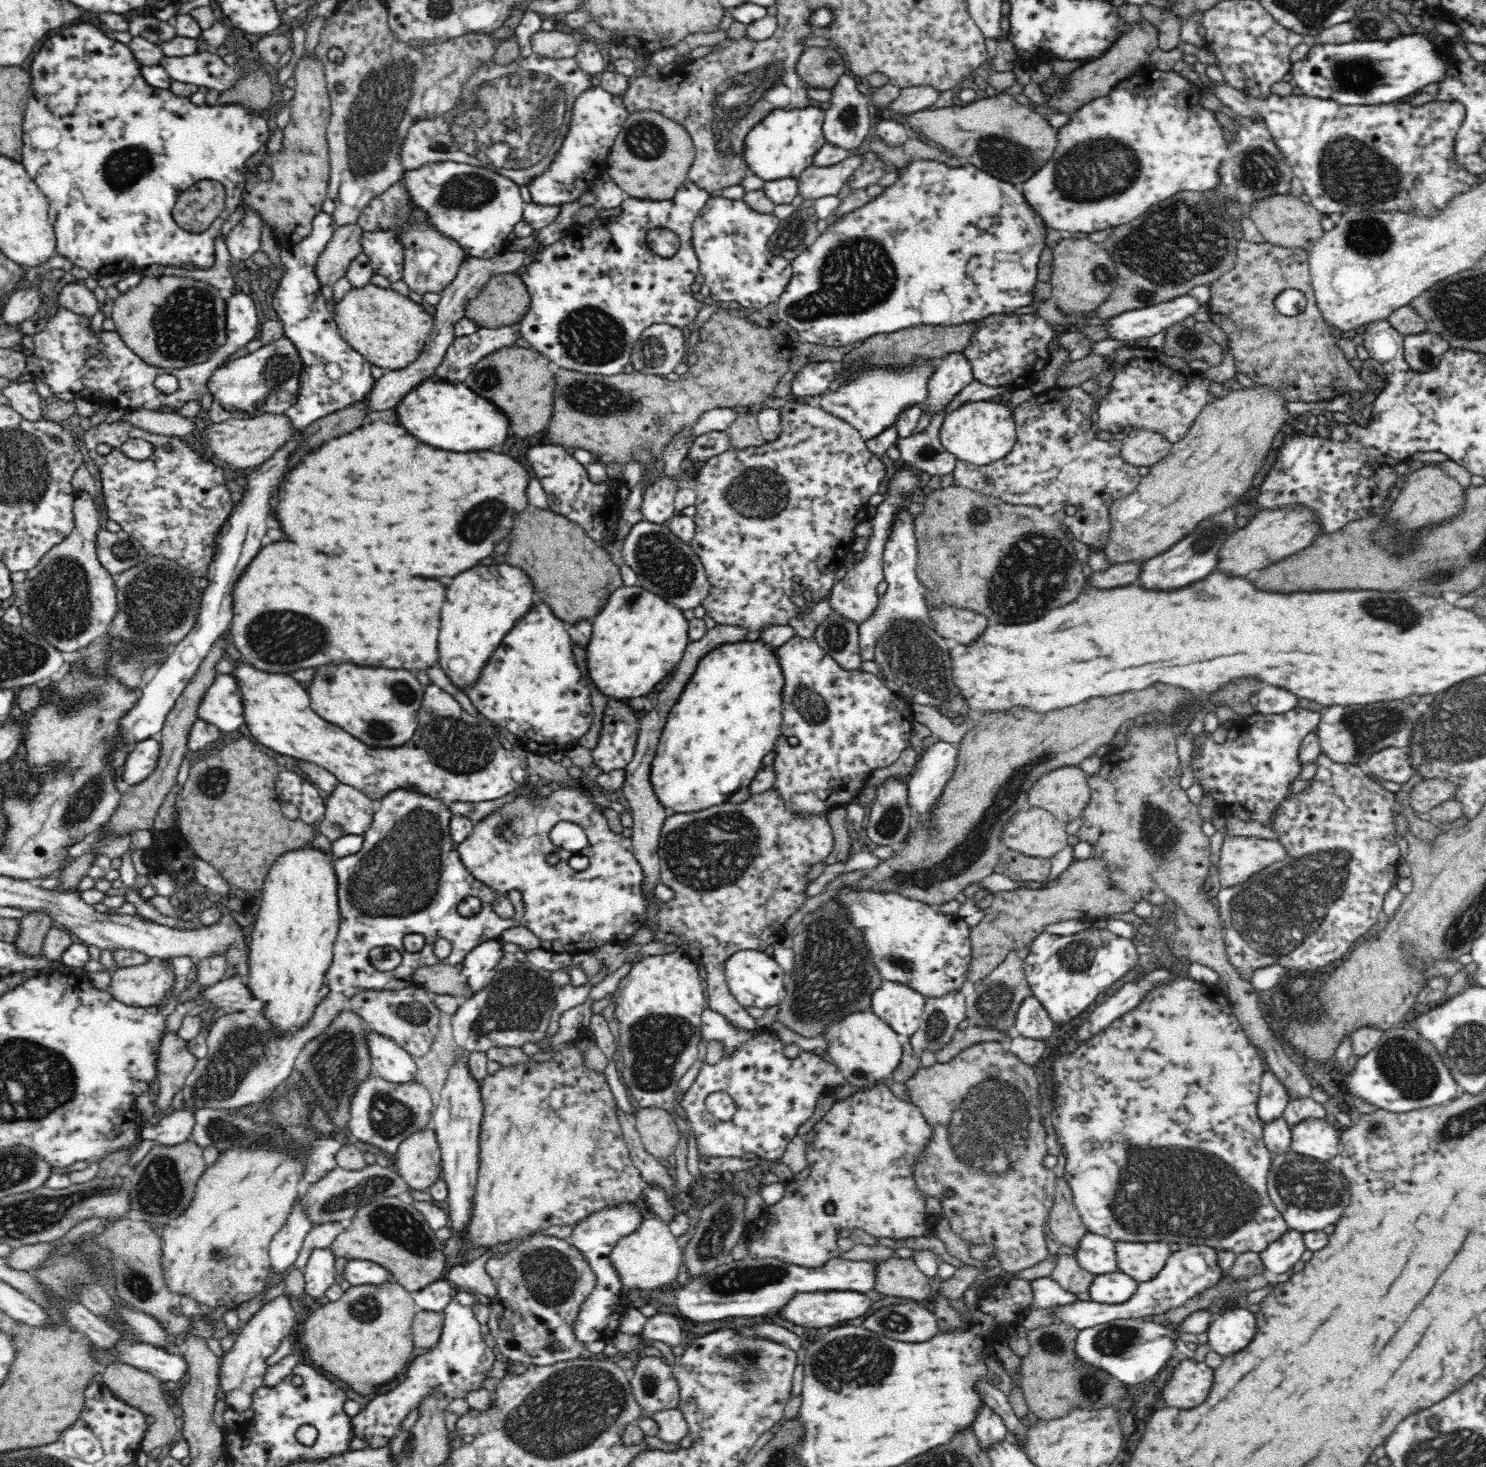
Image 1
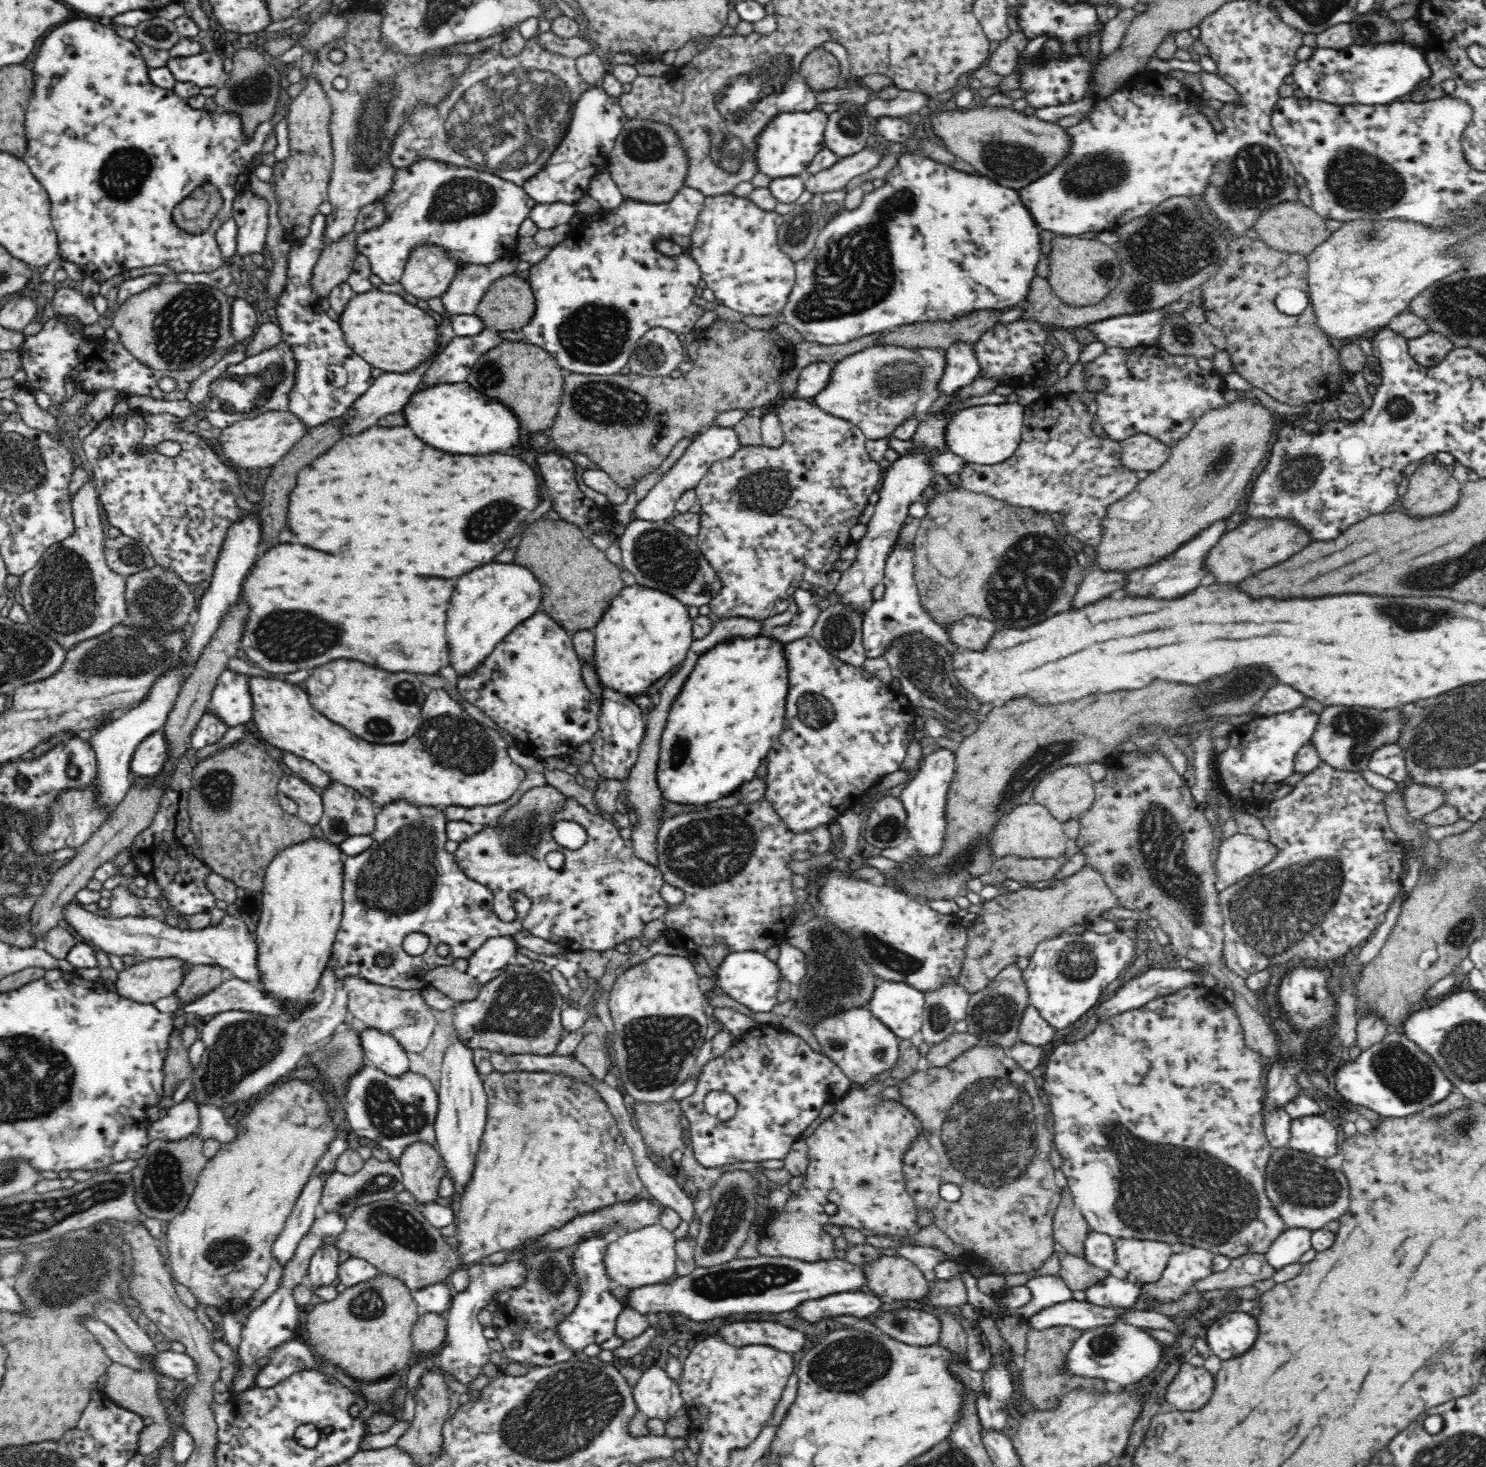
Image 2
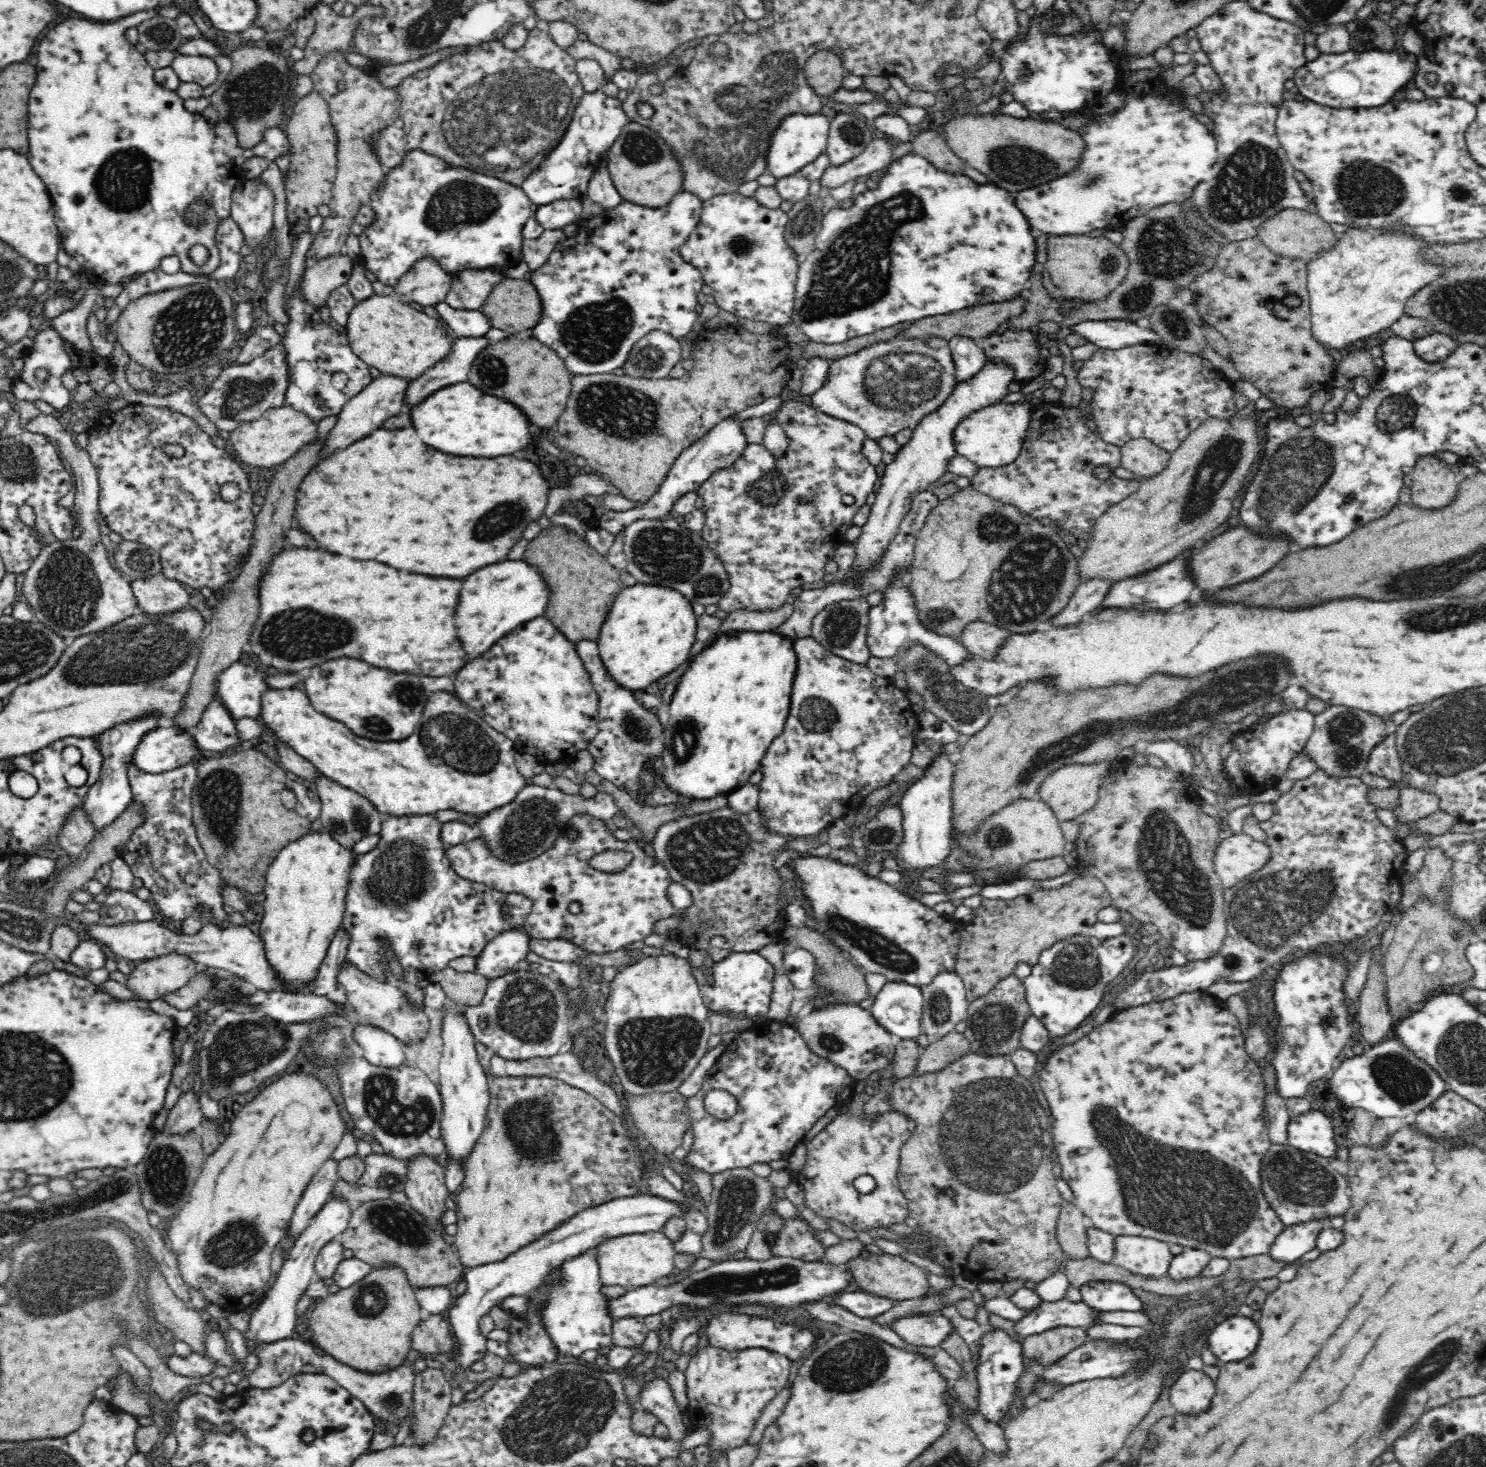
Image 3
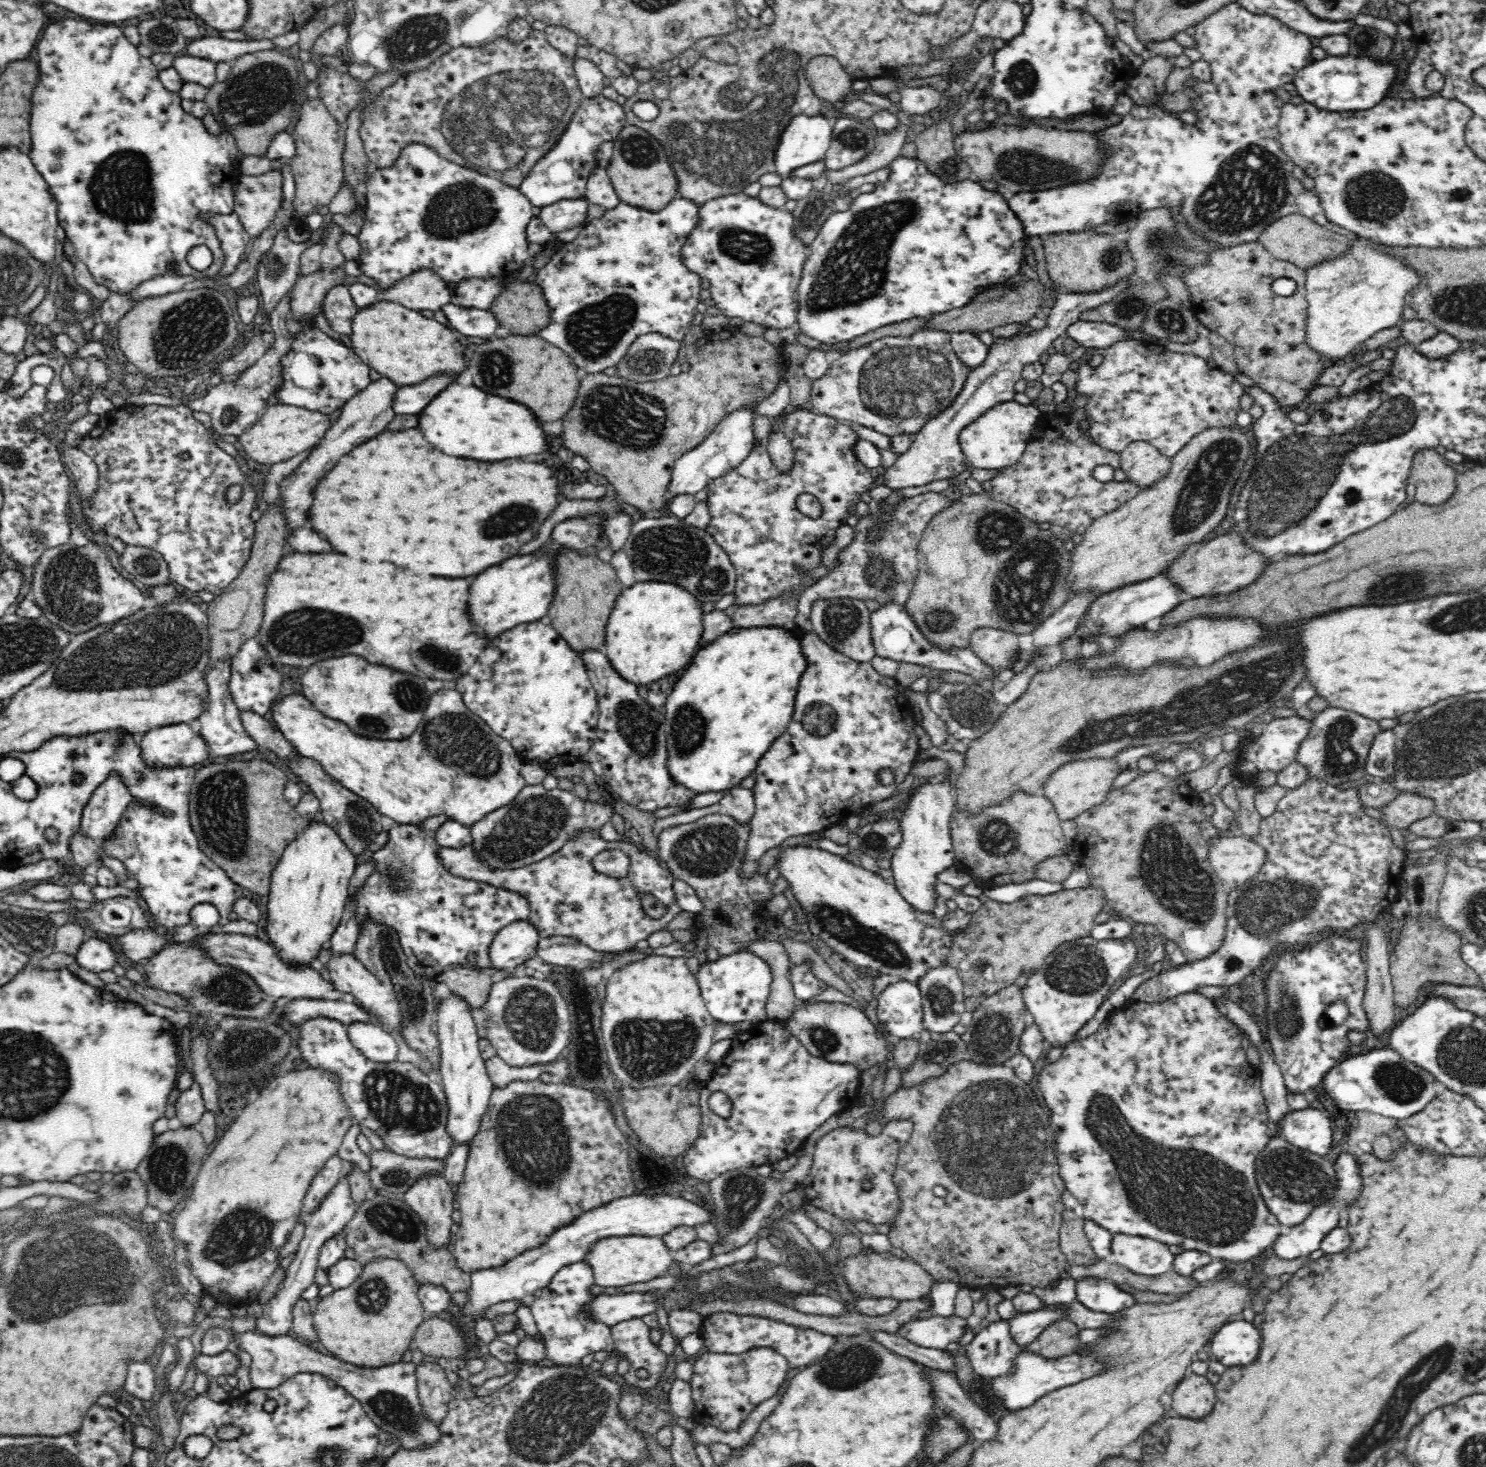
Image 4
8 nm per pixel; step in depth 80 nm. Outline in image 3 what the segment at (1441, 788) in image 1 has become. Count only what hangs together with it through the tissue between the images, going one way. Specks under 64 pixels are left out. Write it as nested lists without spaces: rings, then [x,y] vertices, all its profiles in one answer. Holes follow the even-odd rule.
[[[1400,787],[1398,804],[1392,809],[1392,814],[1398,824],[1414,824],[1417,820],[1439,810],[1439,800],[1436,795],[1414,789]]]

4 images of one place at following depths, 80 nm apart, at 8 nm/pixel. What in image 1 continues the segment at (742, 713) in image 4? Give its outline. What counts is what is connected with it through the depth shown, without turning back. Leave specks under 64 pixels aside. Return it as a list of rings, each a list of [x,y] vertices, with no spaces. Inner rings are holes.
[[[760,638],[754,641],[744,640],[735,643],[722,644],[708,652],[706,656],[700,658],[698,670],[694,672],[694,676],[692,676],[690,682],[686,684],[682,696],[678,698],[678,704],[676,704],[676,706],[672,708],[672,712],[668,714],[668,722],[666,722],[666,726],[664,726],[664,732],[662,732],[662,736],[658,743],[657,755],[652,761],[650,782],[652,783],[658,800],[662,803],[662,806],[666,808],[667,812],[698,812],[698,810],[704,810],[711,806],[726,803],[728,802],[728,797],[738,792],[740,789],[745,788],[752,782],[752,779],[760,770],[760,766],[762,766],[762,758],[774,750],[775,742],[781,734],[783,721],[782,694],[783,688],[786,686],[785,680],[775,649],[772,646],[768,646]]]

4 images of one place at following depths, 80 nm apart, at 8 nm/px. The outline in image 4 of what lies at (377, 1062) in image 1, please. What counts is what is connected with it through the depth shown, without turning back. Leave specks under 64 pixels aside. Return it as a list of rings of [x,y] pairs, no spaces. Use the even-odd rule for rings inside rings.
[[[354,1022],[347,1026],[347,1034],[366,1058],[374,1062],[392,1062],[396,1059],[398,1044],[381,1024]]]

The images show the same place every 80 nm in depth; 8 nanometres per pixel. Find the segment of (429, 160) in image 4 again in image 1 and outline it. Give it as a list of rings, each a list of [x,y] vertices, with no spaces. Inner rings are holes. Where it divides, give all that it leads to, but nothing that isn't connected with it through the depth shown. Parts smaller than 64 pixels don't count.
[[[432,162],[412,170],[404,170],[400,178],[408,191],[408,202],[426,215],[438,233],[456,241],[467,257],[488,260],[504,250],[508,235],[523,219],[526,204],[520,185],[497,171],[459,162]],[[393,230],[363,232],[360,238],[362,252],[370,259],[375,274],[385,276],[390,283],[398,282],[403,275],[404,245]]]

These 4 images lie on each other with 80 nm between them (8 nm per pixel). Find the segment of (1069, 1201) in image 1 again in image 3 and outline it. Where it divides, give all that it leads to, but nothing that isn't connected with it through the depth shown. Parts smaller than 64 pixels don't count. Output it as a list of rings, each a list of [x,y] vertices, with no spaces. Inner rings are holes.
[[[1074,1204],[1062,1205],[1057,1222],[1057,1241],[1066,1256],[1074,1260],[1084,1260],[1090,1257],[1087,1247],[1087,1216]]]

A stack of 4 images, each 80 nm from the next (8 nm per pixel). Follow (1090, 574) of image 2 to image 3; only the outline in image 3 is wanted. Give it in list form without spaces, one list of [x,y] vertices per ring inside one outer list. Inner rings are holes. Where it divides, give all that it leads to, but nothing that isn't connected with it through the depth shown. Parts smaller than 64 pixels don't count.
[[[1090,579],[1080,582],[1074,591],[1074,596],[1070,598],[1070,604],[1064,610],[1060,610],[1058,616],[1054,616],[1050,620],[1050,624],[1058,626],[1058,628],[1078,624],[1084,614],[1098,608],[1098,604],[1102,602],[1102,598],[1106,596],[1106,592],[1110,590],[1110,587],[1110,583],[1102,579]]]

